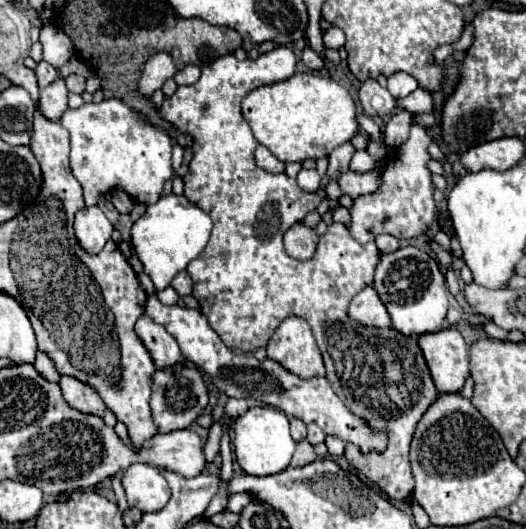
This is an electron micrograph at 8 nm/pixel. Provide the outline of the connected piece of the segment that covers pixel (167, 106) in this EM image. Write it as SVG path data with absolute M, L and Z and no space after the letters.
M281 46L257 60L237 60L233 54L225 54L203 68L201 78L195 84L179 86L173 96L165 96L161 104L161 116L175 124L181 132L193 136L193 160L189 162L189 172L183 178L185 198L203 208L213 218L211 240L205 250L187 266L193 278L193 296L199 302L201 312L207 316L211 328L223 338L223 342L237 352L253 352L265 346L273 330L289 316L299 316L309 322L313 336L325 360L327 374L335 394L347 402L353 414L359 414L373 430L387 430L387 450L379 454L363 454L357 446L345 446L345 458L371 482L375 482L389 498L411 504L413 502L413 476L409 468L409 442L413 438L415 426L425 414L425 410L435 402L437 388L433 384L431 372L419 350L417 336L403 336L393 328L365 328L351 322L347 316L347 306L363 286L373 282L375 266L379 264L379 250L375 242L359 244L351 238L347 226L331 224L321 238L313 260L295 262L283 248L283 234L289 226L303 222L305 214L313 212L317 204L325 198L325 190L309 194L297 188L297 182L285 174L269 174L257 168L253 160L255 144L251 126L241 116L241 100L247 92L263 84L273 84L287 80L295 72L295 54Z

